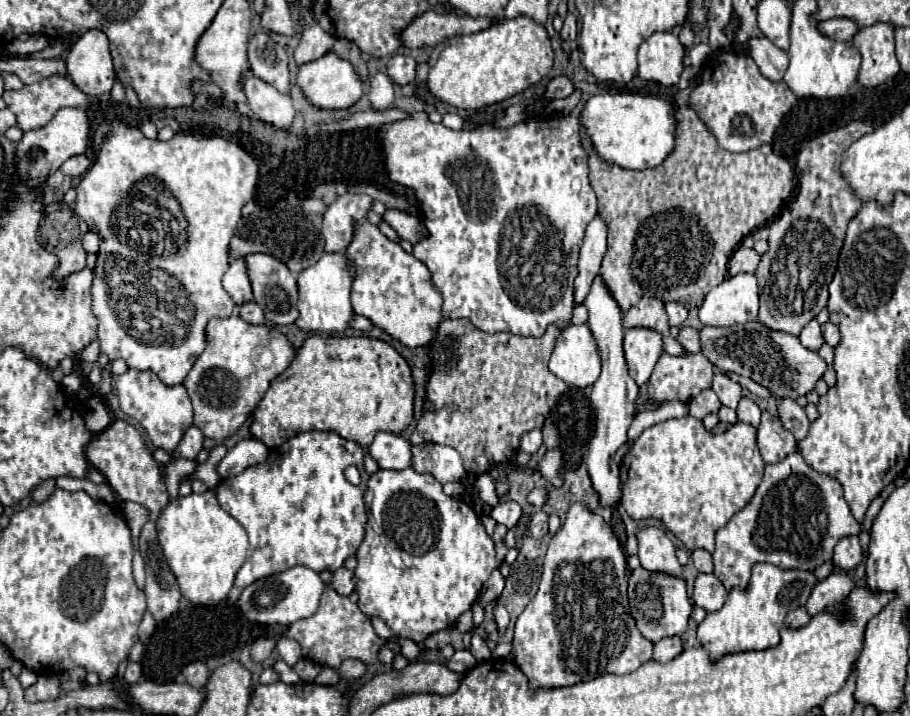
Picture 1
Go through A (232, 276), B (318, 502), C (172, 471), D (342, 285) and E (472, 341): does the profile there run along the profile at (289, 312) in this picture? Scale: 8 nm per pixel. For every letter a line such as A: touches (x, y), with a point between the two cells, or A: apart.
A: touches (248, 278)
B: apart
C: apart
D: touches (298, 299)
E: apart

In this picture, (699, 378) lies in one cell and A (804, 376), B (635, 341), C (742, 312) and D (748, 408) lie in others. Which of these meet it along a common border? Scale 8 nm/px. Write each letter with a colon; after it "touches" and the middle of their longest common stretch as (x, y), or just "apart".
A: touches (708, 360)
B: touches (655, 366)
C: apart
D: apart

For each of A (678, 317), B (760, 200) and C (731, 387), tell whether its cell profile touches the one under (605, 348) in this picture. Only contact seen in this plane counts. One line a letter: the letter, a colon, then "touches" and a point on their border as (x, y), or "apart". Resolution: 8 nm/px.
A: apart
B: touches (610, 291)
C: apart

